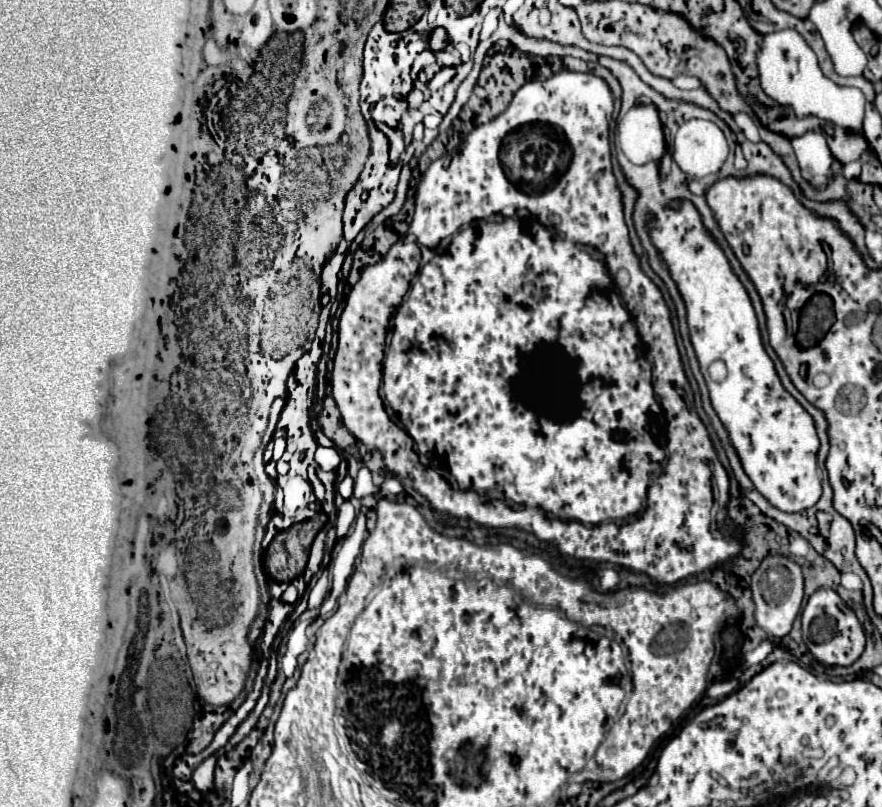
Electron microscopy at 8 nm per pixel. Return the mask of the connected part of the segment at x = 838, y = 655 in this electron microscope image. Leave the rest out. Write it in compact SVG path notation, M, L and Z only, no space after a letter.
M818 589L802 611L802 639L810 653L824 665L852 665L864 651L864 629L856 613L838 597L834 589Z

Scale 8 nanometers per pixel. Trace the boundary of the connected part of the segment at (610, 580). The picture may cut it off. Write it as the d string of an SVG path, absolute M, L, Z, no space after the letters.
M615 569L602 570L602 591L612 590L619 583L619 572Z

